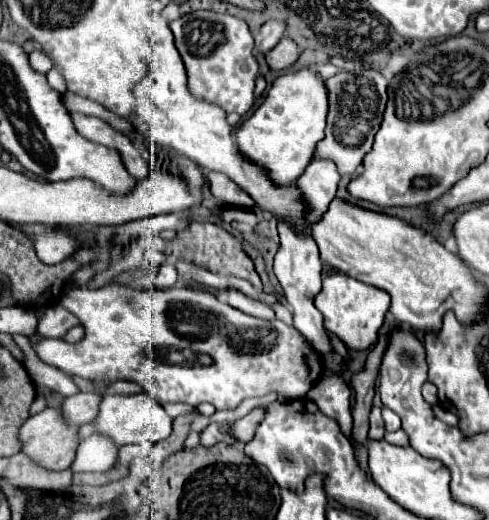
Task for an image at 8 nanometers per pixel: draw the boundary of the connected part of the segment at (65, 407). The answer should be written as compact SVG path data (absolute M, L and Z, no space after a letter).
M79 392L75 396L65 398L61 402L59 410L61 410L61 414L65 414L65 420L71 426L83 426L95 418L99 400L101 400L101 396L95 392Z

